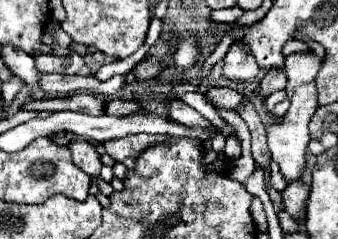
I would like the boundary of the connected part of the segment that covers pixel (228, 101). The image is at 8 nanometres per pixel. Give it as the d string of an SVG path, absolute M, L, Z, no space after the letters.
M211 87L207 91L207 97L211 97L215 107L225 107L231 111L235 111L245 101L245 95L241 95L235 89L229 89L229 87Z

